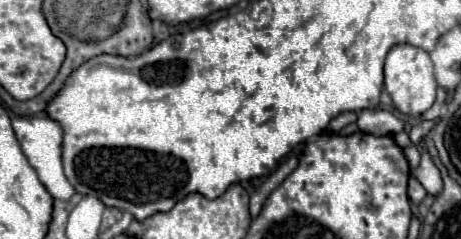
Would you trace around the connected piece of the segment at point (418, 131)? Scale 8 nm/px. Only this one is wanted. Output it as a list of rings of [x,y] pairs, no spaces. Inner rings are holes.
[[[425,119],[425,121],[421,121],[419,125],[415,125],[415,127],[411,129],[411,133],[409,133],[411,141],[413,141],[413,143],[419,143],[419,139],[421,139],[421,137],[425,137],[425,135],[433,129],[433,125],[435,125],[437,121],[439,121],[439,119],[431,119],[431,121],[427,121],[427,119]]]

